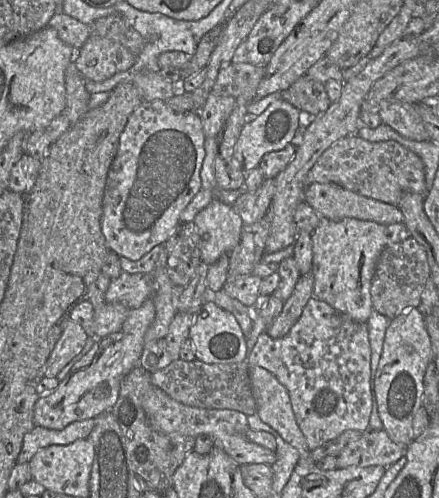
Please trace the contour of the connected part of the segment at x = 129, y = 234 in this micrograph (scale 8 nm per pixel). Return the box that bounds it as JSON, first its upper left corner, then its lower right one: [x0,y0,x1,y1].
[101,101,205,261]

